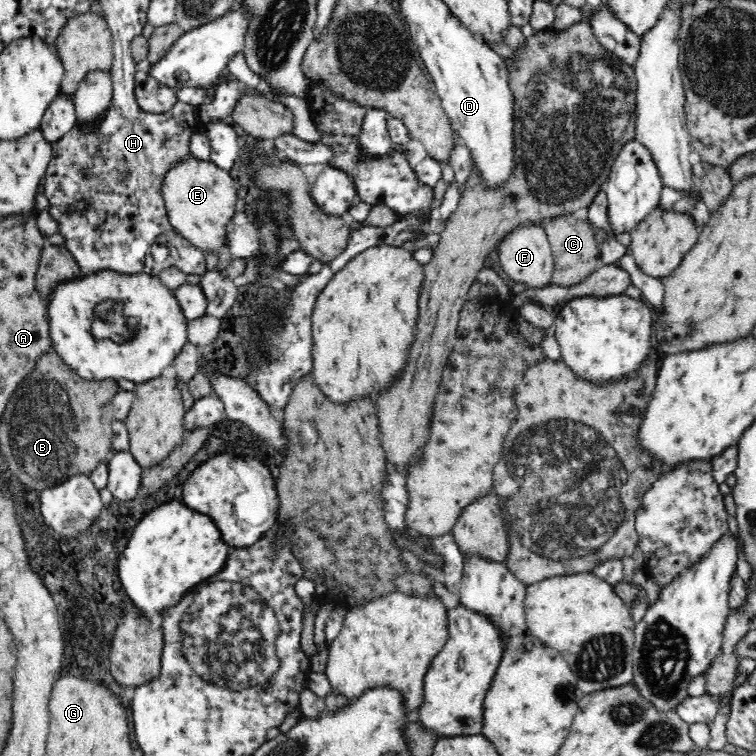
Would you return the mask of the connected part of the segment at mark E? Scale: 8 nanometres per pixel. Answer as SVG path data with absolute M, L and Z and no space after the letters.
M190 156L166 174L161 186L170 226L194 248L205 255L218 256L227 250L226 224L238 211L237 188L230 173L218 168L211 160L199 161Z

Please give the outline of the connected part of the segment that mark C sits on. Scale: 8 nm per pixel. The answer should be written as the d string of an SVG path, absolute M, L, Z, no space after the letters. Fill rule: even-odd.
M566 214L551 217L543 224L555 262L552 283L565 287L580 284L602 264L603 246L596 236L594 225L589 220L580 220L573 214Z

